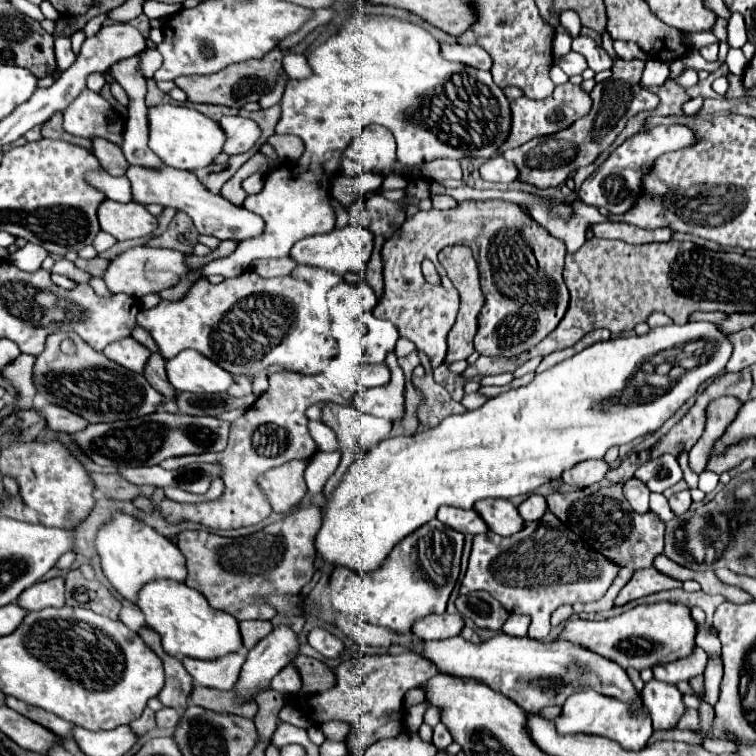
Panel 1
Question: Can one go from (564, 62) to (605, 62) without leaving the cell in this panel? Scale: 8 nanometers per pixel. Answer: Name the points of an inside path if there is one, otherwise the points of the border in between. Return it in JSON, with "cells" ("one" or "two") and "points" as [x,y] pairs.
{"cells":"two","points":[[572,50],[576,51],[577,53],[580,53],[581,55],[583,55],[583,57],[585,57],[586,62],[588,63],[588,68]]}

